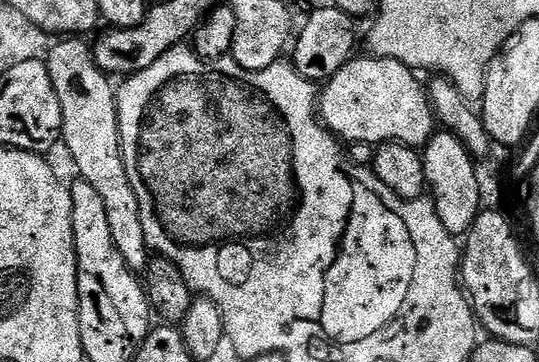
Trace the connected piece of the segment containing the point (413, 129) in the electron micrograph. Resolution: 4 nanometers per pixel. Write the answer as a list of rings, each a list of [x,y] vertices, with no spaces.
[[[360,54],[348,61],[338,74],[334,74],[319,89],[318,116],[325,128],[341,141],[353,140],[356,144],[405,144],[417,150],[432,139],[438,121],[432,114],[432,103],[428,101],[425,85],[415,71],[397,60],[383,60],[380,56]]]

